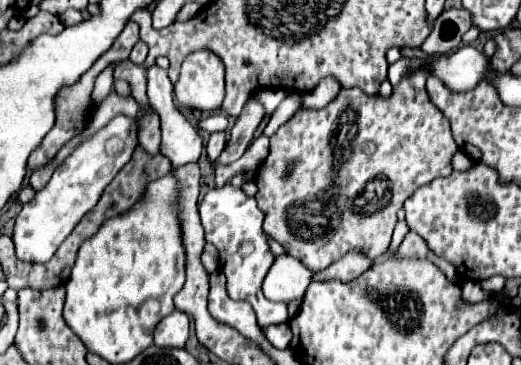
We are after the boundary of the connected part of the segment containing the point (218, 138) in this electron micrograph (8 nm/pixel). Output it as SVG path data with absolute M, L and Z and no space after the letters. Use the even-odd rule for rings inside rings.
M221 131L221 133L211 133L211 139L209 139L209 143L207 143L209 161L215 161L215 159L221 155L223 147L225 147L225 133L223 133L223 131Z

